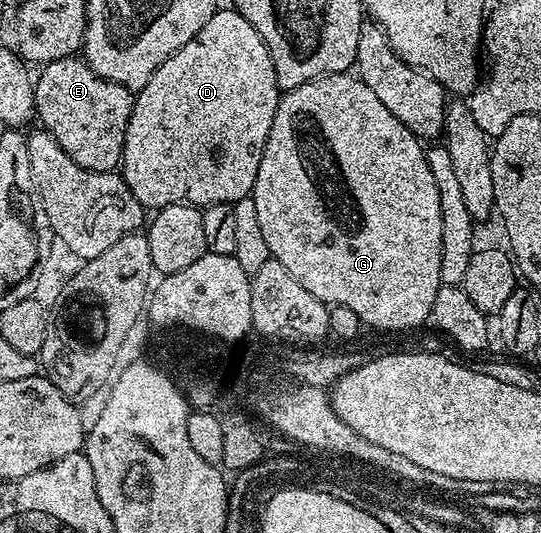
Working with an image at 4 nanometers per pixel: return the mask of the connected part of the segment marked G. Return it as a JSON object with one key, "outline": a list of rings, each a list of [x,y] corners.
{"outline":[[[334,72],[308,80],[298,88],[290,88],[278,99],[275,118],[267,134],[265,149],[259,162],[259,174],[255,174],[255,186],[251,193],[255,210],[259,213],[259,227],[267,241],[267,250],[272,259],[283,262],[287,270],[310,294],[315,294],[327,305],[347,306],[355,310],[362,325],[382,328],[385,332],[401,332],[404,328],[417,328],[428,321],[431,306],[435,306],[435,294],[441,288],[439,262],[443,250],[443,214],[439,214],[439,186],[427,166],[426,149],[422,141],[356,75]]]}

